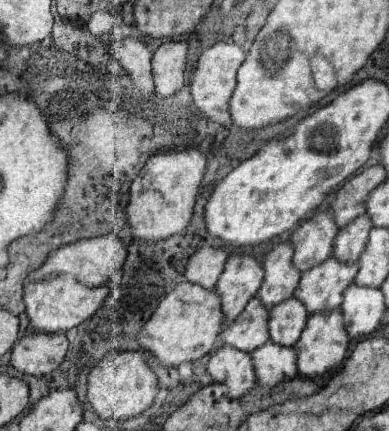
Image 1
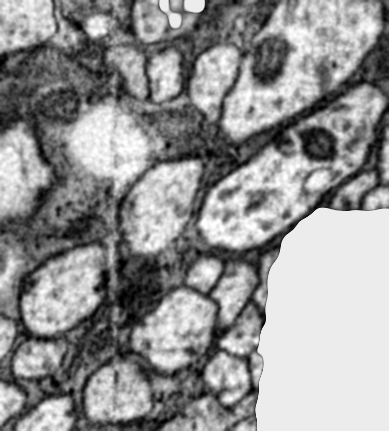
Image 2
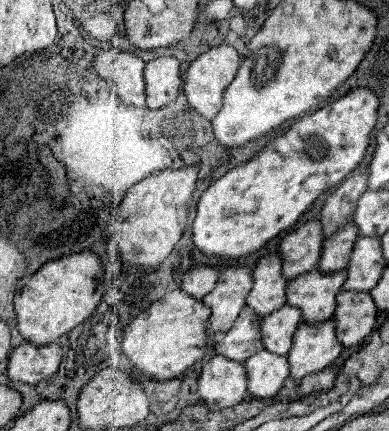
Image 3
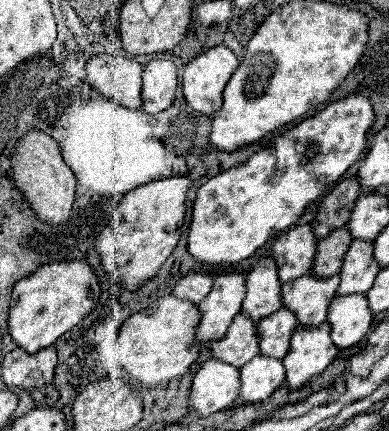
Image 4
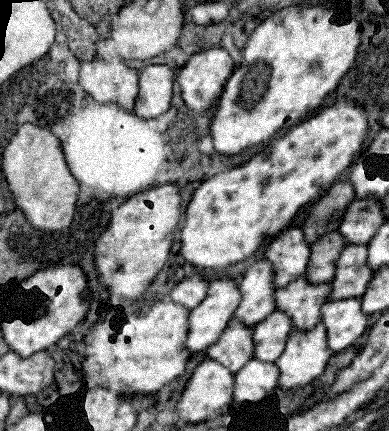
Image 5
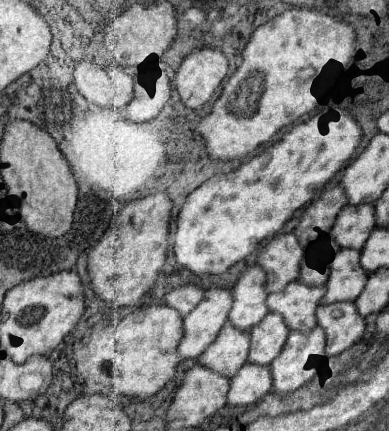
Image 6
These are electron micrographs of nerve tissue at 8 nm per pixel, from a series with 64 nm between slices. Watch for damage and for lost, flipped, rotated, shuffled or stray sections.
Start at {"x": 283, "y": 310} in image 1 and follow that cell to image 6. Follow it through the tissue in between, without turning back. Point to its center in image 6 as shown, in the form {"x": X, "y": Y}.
{"x": 267, "y": 342}

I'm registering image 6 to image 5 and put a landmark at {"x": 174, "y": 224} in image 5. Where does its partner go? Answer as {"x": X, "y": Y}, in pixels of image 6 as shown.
{"x": 174, "y": 224}

